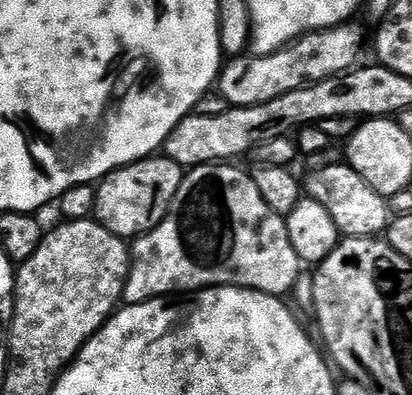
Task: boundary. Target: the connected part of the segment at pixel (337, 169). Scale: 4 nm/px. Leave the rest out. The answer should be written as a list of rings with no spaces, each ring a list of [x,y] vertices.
[[[347,162],[324,164],[321,168],[314,169],[308,176],[308,184],[306,180],[306,192],[311,199],[317,200],[322,206],[326,206],[330,218],[334,218],[334,226],[345,237],[371,236],[376,238],[388,231],[390,223],[390,215],[388,216],[389,201],[381,192],[370,187],[366,182],[366,178],[359,176]]]

